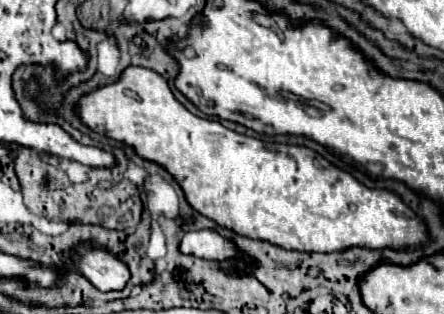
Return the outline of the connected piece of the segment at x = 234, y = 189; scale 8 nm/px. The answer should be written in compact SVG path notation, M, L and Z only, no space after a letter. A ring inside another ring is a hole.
M129 65L123 69L115 83L101 85L85 93L77 107L77 117L93 131L121 141L135 149L135 153L161 165L173 175L185 193L187 203L209 217L217 225L245 235L249 239L261 239L283 249L295 251L343 251L351 245L383 249L383 247L419 247L427 241L427 229L421 219L391 191L367 189L349 173L337 169L307 147L277 145L277 151L265 151L265 143L255 137L239 135L217 121L201 119L189 113L171 93L161 75L151 69Z

